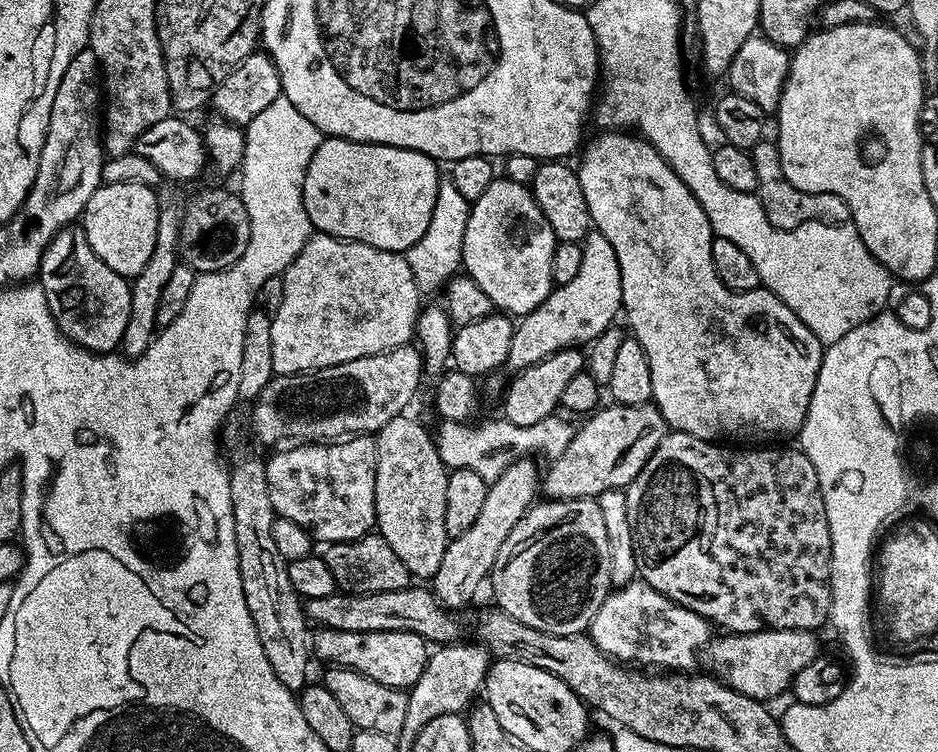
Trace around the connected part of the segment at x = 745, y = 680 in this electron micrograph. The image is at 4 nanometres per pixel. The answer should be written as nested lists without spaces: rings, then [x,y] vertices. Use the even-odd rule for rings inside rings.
[[[766,628],[762,632],[720,635],[724,636],[715,637],[706,648],[711,671],[728,687],[761,702],[772,702],[775,696],[787,693],[799,672],[822,652],[815,631]]]

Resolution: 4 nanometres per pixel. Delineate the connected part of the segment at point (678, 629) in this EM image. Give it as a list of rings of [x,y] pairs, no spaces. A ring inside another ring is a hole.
[[[634,579],[625,588],[609,591],[607,598],[602,602],[598,614],[590,625],[592,640],[613,660],[625,666],[644,666],[649,664],[652,670],[692,670],[696,664],[696,651],[703,649],[709,643],[710,625],[704,617],[686,610],[680,604],[675,604],[666,598],[654,586],[650,586],[642,579]]]

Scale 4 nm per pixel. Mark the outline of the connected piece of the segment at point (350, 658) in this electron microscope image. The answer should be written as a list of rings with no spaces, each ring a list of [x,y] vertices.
[[[320,628],[314,636],[314,652],[325,660],[325,665],[353,668],[374,678],[374,682],[382,682],[382,686],[407,690],[422,678],[430,648],[416,632],[351,632]]]

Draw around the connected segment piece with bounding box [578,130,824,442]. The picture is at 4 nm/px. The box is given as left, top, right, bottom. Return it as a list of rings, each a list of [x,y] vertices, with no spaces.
[[[608,130],[600,136],[588,149],[583,149],[584,157],[578,163],[582,194],[586,194],[588,209],[592,215],[595,231],[602,233],[614,248],[621,267],[621,302],[623,315],[628,315],[627,327],[632,327],[631,335],[646,350],[646,358],[650,358],[650,382],[652,383],[652,400],[669,429],[694,434],[703,440],[713,442],[788,442],[799,437],[802,426],[806,422],[806,414],[810,410],[810,398],[814,394],[816,379],[820,373],[820,364],[824,361],[824,348],[819,338],[767,288],[761,286],[749,292],[735,292],[720,281],[720,275],[714,270],[712,261],[712,242],[714,233],[706,218],[706,210],[698,206],[698,198],[690,194],[686,182],[674,174],[674,170],[646,142],[636,134],[624,130]]]

